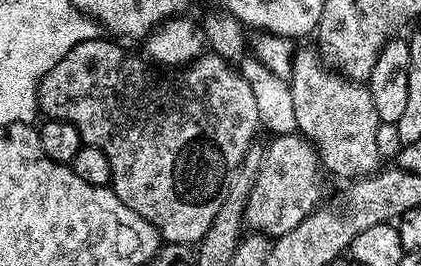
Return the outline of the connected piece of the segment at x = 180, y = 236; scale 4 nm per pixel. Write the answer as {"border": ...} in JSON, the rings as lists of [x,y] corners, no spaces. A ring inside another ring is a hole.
{"border":[[[109,38],[84,40],[76,44],[67,55],[59,58],[59,62],[55,62],[55,66],[51,66],[51,70],[47,70],[45,76],[41,77],[37,85],[37,107],[42,117],[71,122],[71,126],[79,130],[82,144],[90,144],[103,150],[103,154],[107,154],[107,162],[111,162],[113,175],[111,187],[115,195],[127,206],[131,206],[131,210],[152,221],[168,243],[188,246],[201,239],[208,232],[209,227],[214,227],[219,210],[229,193],[229,187],[233,184],[233,178],[237,175],[238,168],[245,163],[245,155],[251,151],[252,144],[249,143],[252,142],[253,135],[259,132],[261,122],[259,110],[255,107],[255,94],[251,94],[251,86],[247,86],[240,73],[231,67],[230,61],[216,56],[211,51],[198,55],[184,66],[170,70],[168,67],[150,62],[144,55],[136,56],[135,53],[128,52],[120,46],[125,47]]]}

